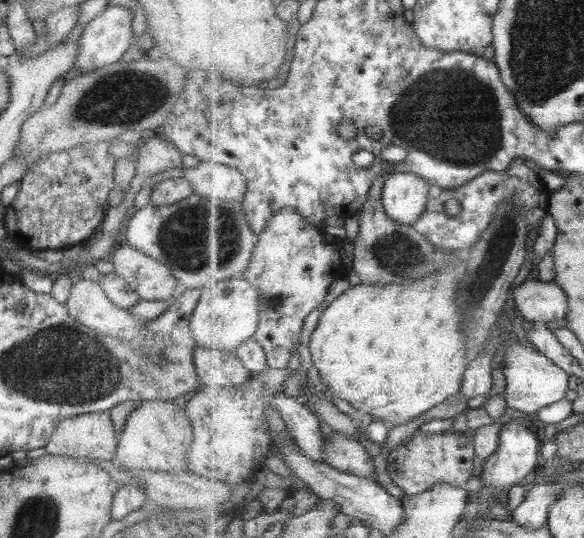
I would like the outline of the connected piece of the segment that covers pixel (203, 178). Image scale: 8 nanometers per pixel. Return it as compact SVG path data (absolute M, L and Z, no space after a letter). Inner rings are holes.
M189 161L178 173L191 183L194 194L202 198L241 203L246 200L247 177L231 165Z

